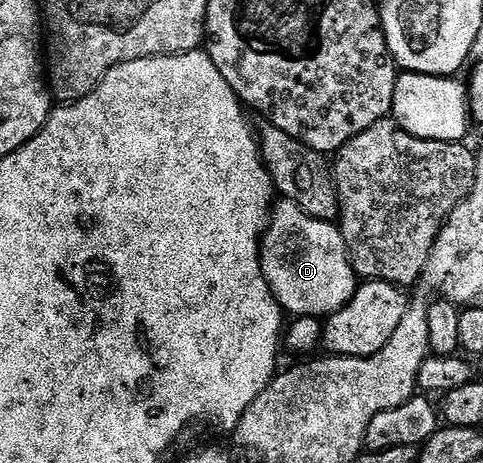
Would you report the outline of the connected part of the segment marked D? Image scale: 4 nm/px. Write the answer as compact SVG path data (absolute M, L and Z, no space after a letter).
M281 199L269 215L268 226L260 242L260 265L262 274L281 309L288 314L293 312L291 315L296 318L333 316L335 312L342 310L342 306L352 301L358 287L358 277L356 271L352 269L352 259L339 227L331 220L315 220L294 202L286 199Z

